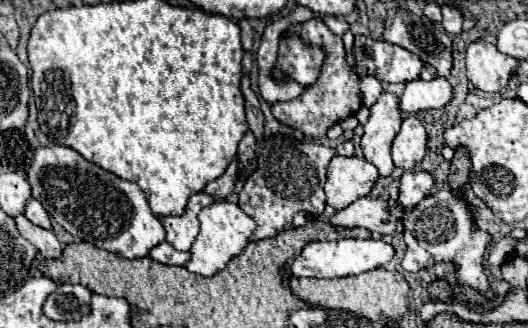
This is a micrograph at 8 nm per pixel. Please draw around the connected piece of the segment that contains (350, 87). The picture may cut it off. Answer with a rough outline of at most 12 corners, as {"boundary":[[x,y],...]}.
{"boundary":[[320,17],[288,31],[326,49],[320,79],[272,115],[312,139],[362,105],[342,37]]}

